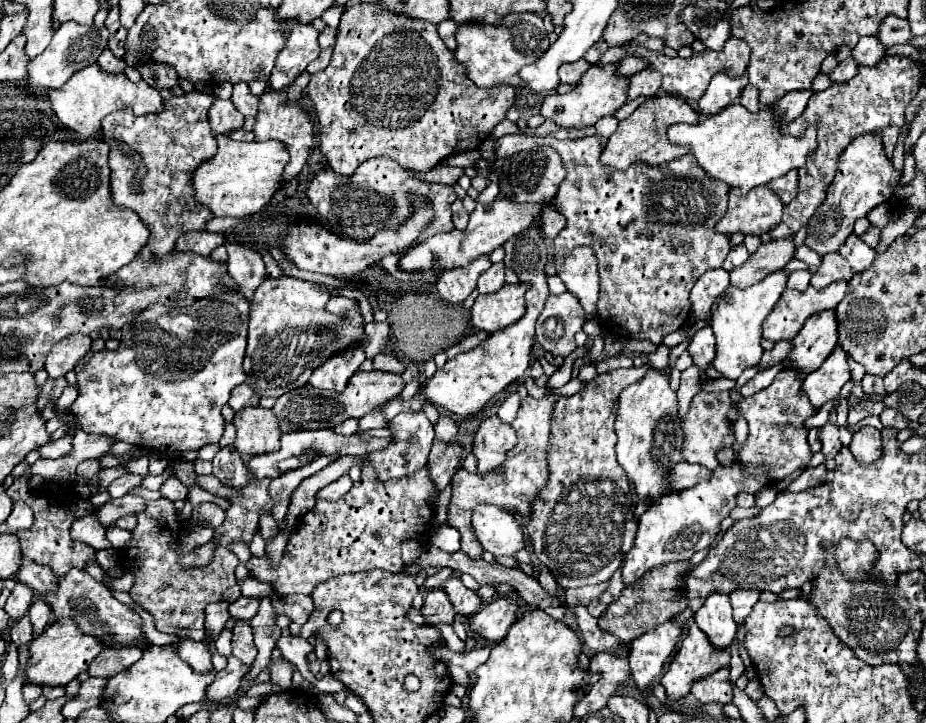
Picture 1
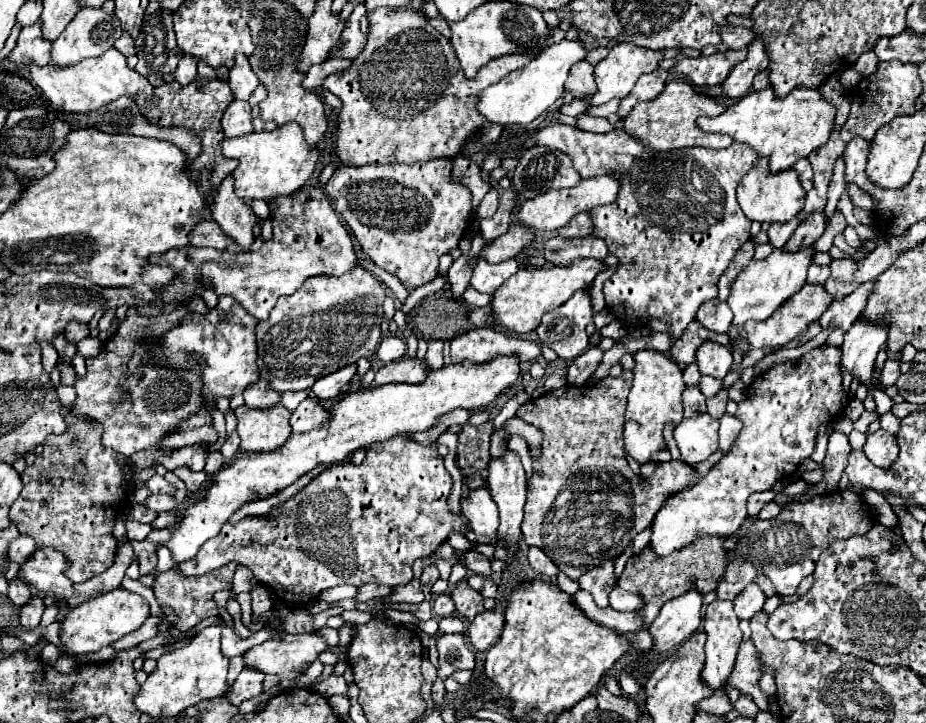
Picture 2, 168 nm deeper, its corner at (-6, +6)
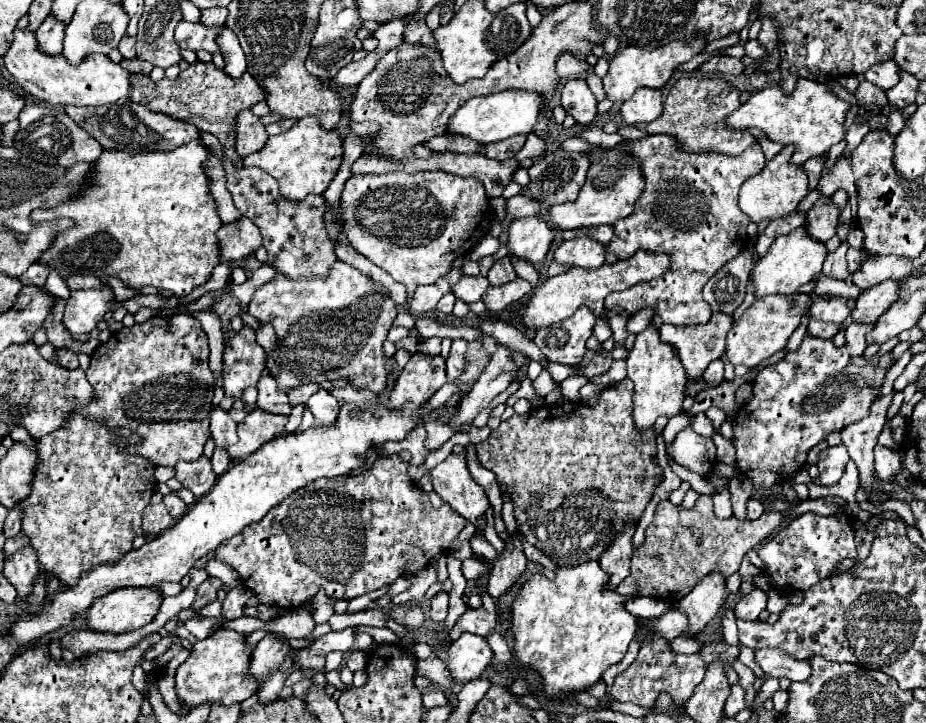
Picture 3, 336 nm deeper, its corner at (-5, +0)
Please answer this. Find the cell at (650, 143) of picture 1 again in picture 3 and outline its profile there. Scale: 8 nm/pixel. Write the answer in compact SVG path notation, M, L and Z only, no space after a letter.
M683 74L673 86L665 100L663 114L649 122L649 124L635 124L645 134L669 134L679 142L679 148L683 152L693 154L725 154L725 156L737 156L747 146L755 144L755 138L749 132L731 132L723 120L733 110L741 106L739 102L739 90L721 78L707 78L697 74Z

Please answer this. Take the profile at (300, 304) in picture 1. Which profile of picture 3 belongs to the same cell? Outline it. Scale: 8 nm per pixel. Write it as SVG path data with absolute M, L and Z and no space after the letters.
M339 262L331 268L329 276L319 280L279 280L275 276L271 282L261 286L251 302L249 314L253 314L259 322L269 322L277 334L277 346L267 358L267 372L275 378L279 390L303 386L303 384L327 384L349 376L357 386L365 386L379 394L387 386L387 362L383 352L383 342L387 332L397 316L397 306L387 294L387 290L373 282L367 274L359 272L357 268Z

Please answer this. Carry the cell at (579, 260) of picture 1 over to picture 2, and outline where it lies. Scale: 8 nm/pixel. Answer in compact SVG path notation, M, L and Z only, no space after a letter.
M554 236L544 246L544 258L554 266L568 266L576 258L596 258L604 260L608 256L608 248L604 240L596 236L584 238L562 238Z

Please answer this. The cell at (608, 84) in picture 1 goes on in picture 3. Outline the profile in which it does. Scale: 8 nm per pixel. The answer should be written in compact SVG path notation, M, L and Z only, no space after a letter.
M667 44L657 50L645 50L639 46L627 46L619 50L613 60L609 62L609 72L603 78L603 88L607 92L607 100L611 102L625 102L629 100L637 88L647 86L647 88L663 88L667 80L671 78L673 70L681 64L691 60L695 54L699 54L705 48L705 44Z

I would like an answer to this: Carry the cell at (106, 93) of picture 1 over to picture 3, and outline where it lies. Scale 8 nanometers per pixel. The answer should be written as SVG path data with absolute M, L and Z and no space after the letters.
M27 28L13 32L13 42L3 56L3 62L27 92L53 106L103 106L127 98L131 90L131 72L111 62L109 56L91 56L83 64L71 66L61 54L43 56L37 48L35 34Z

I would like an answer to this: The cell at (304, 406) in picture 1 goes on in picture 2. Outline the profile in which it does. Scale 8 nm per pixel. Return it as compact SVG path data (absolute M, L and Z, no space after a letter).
M408 358L400 362L390 362L376 372L372 388L384 386L390 382L404 382L404 384L422 384L430 372L430 366L418 358Z

